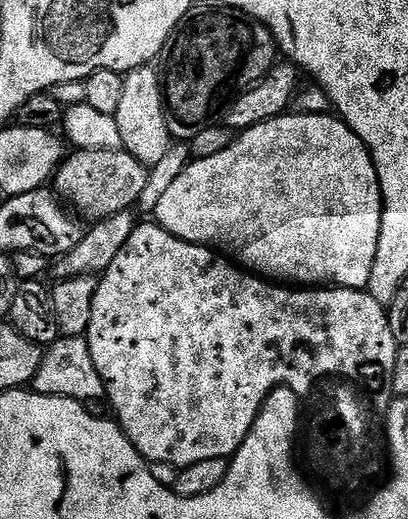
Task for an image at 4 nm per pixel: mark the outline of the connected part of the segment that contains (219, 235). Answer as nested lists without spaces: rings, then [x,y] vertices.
[[[285,114],[239,133],[229,148],[222,150],[222,154],[214,154],[214,158],[193,159],[188,167],[182,170],[182,174],[178,174],[174,182],[170,182],[170,190],[166,190],[162,198],[158,198],[154,220],[170,235],[191,244],[202,244],[206,248],[219,250],[225,257],[235,261],[241,269],[269,282],[275,282],[281,286],[331,286],[364,290],[370,282],[370,270],[374,270],[374,258],[378,254],[383,209],[380,198],[380,179],[372,156],[368,153],[367,146],[358,138],[358,134],[354,134],[354,130],[350,130],[343,120],[330,114],[324,116]]]

